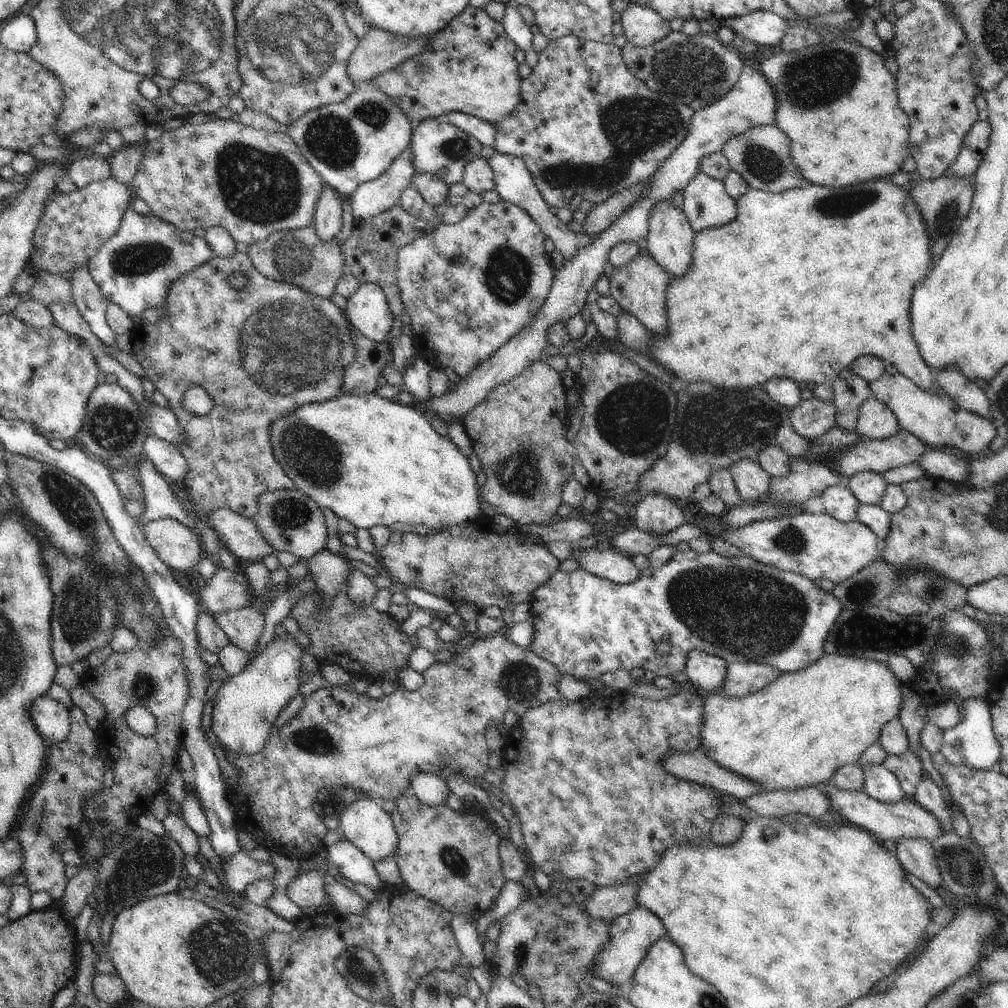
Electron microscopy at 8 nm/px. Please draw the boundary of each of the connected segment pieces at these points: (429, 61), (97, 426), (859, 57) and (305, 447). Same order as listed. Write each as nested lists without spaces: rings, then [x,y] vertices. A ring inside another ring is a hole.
[[[469,5],[446,28],[434,34],[429,40],[424,52],[412,56],[397,68],[372,80],[376,87],[396,102],[396,106],[404,112],[408,120],[417,125],[428,118],[462,112],[494,125],[512,113],[520,102],[521,77],[519,64],[514,59],[518,46],[508,37],[502,23],[490,18],[484,9]]]
[[[109,379],[97,386],[90,396],[83,426],[78,432],[79,443],[104,464],[116,457],[137,463],[143,454],[143,445],[152,436],[150,414],[144,412],[120,384]]]
[[[838,38],[826,45],[820,42],[810,46],[810,48],[796,50],[796,52],[784,52],[782,50],[781,53],[762,62],[760,74],[764,76],[764,80],[768,80],[768,84],[772,84],[772,88],[776,92],[776,102],[778,104],[776,104],[775,126],[788,136],[790,158],[792,158],[792,162],[796,162],[794,166],[800,170],[800,176],[805,181],[812,185],[855,186],[860,182],[868,182],[868,180],[876,180],[876,178],[884,178],[884,176],[894,176],[896,179],[902,178],[902,164],[904,164],[904,160],[910,157],[910,150],[908,150],[910,122],[908,114],[904,114],[904,110],[901,110],[898,102],[897,74],[883,56],[876,54],[870,48],[864,48],[859,44]]]
[[[344,394],[338,397],[326,400],[322,403],[306,404],[300,410],[288,416],[272,422],[272,430],[270,430],[270,442],[272,442],[272,451],[276,460],[286,475],[294,482],[294,485],[301,492],[304,492],[309,498],[312,498],[321,509],[328,508],[336,514],[338,519],[344,518],[349,521],[356,529],[372,529],[377,525],[392,524],[409,524],[410,526],[418,526],[423,524],[432,528],[432,530],[442,530],[442,528],[450,528],[455,525],[476,523],[480,518],[480,501],[481,495],[481,479],[476,478],[476,473],[472,470],[468,458],[464,452],[458,450],[458,446],[452,440],[445,439],[440,436],[428,422],[421,407],[406,406],[404,404],[394,402],[392,399],[380,398],[378,394],[349,395]]]

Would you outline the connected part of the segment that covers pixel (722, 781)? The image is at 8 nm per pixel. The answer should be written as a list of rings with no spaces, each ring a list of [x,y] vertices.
[[[702,750],[666,754],[662,758],[662,766],[672,776],[684,778],[692,783],[698,782],[708,788],[713,787],[728,796],[734,796],[738,801],[763,792],[762,786],[752,782],[750,778],[738,776],[736,772],[718,766],[714,760],[703,754]]]

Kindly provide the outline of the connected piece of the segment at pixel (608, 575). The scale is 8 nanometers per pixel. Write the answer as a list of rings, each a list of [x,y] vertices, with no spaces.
[[[597,546],[585,549],[575,549],[568,558],[593,576],[610,580],[615,584],[628,585],[636,582],[640,576],[640,568],[631,558],[614,552],[614,548],[599,551]]]

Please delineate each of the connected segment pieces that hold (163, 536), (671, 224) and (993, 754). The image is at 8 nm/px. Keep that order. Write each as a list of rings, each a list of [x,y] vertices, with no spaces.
[[[158,518],[143,527],[143,538],[161,562],[171,570],[196,569],[205,545],[201,534],[174,518]]]
[[[658,202],[648,218],[647,245],[650,255],[671,276],[684,278],[692,266],[694,238],[696,234],[681,208],[672,206],[672,202]]]
[[[980,696],[968,698],[963,701],[962,710],[965,715],[960,724],[943,732],[941,752],[949,764],[988,771],[994,764],[998,764],[1001,756],[1001,747],[993,732],[988,702]]]

